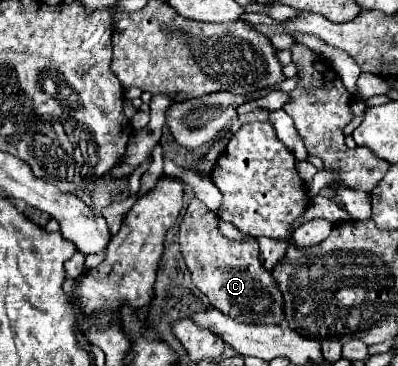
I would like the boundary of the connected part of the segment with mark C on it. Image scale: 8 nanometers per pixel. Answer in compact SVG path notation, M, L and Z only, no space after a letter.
M196 197L180 221L180 251L192 275L192 283L208 297L212 307L240 323L282 323L282 293L276 289L272 273L258 261L258 239L232 241L224 237L218 229L218 217Z

